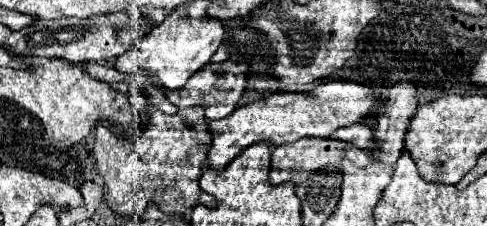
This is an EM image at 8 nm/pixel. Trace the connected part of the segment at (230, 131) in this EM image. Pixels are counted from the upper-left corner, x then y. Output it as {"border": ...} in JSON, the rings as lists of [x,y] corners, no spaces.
{"border":[[[322,82],[308,92],[280,92],[264,100],[236,108],[230,116],[208,122],[212,142],[208,148],[208,166],[214,170],[226,168],[244,148],[268,142],[280,146],[286,142],[296,142],[300,138],[326,138],[342,126],[352,126],[360,122],[374,104],[372,86],[356,82]]]}

